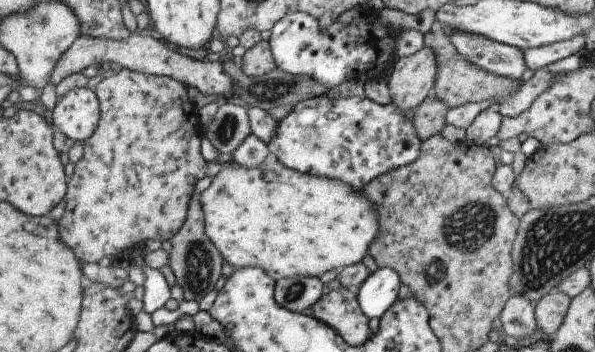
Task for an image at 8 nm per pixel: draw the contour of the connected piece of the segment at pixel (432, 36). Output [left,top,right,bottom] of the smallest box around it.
[424,19,523,108]

